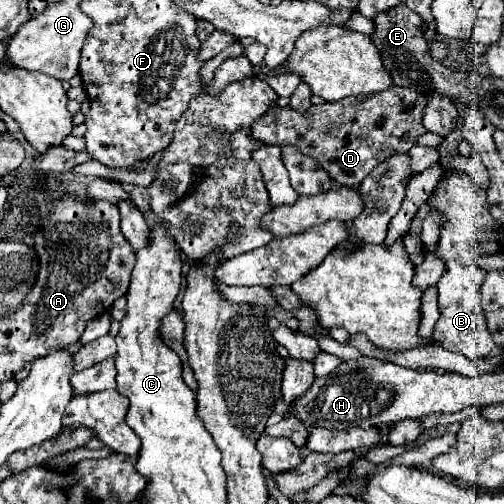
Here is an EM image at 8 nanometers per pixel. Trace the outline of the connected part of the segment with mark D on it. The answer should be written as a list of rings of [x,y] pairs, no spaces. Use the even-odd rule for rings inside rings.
[[[391,86],[385,92],[365,96],[365,100],[349,96],[339,102],[311,106],[307,114],[277,106],[253,124],[253,138],[265,144],[293,144],[303,154],[315,158],[339,184],[355,186],[377,164],[397,152],[407,152],[415,144],[415,138],[425,134],[425,126],[421,124],[425,104],[427,96],[423,92]]]

